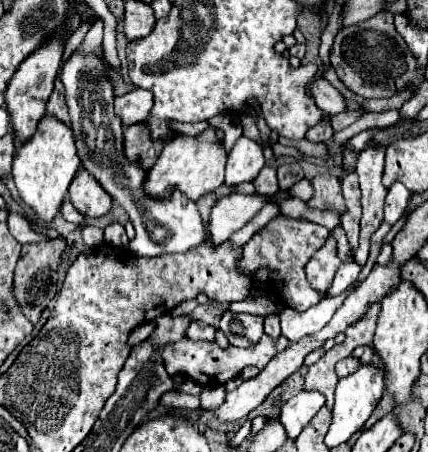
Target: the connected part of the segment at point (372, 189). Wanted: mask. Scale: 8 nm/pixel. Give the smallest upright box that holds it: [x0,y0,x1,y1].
[353,147,387,267]

